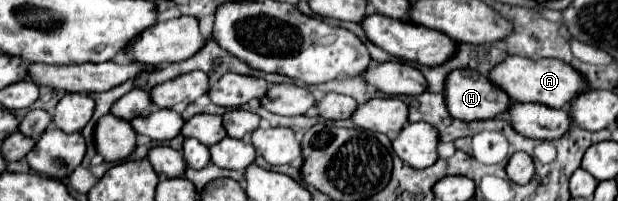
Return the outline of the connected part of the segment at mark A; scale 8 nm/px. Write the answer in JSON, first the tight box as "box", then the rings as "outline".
{"box":[488,56,586,108],"outline":[[[508,56],[502,64],[496,64],[488,72],[488,80],[496,86],[502,88],[510,100],[514,102],[540,102],[550,108],[562,108],[566,106],[580,90],[586,90],[586,80],[578,76],[566,62],[554,60],[554,58],[542,58],[542,60],[530,60],[530,58],[520,58],[520,56]]]}

